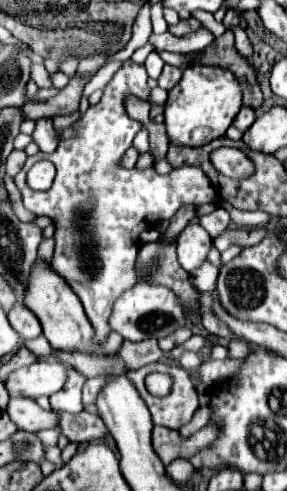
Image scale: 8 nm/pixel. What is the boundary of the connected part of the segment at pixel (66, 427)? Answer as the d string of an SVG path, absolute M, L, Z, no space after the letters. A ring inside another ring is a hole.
M53 410L55 414L57 414L57 428L59 428L59 432L69 440L69 442L91 442L91 440L101 440L105 434L107 434L107 428L105 428L105 424L103 424L103 420L101 418L97 418L97 416L93 416L93 414L89 414L89 412L79 412L79 414L67 414L67 412L57 412L57 410Z

